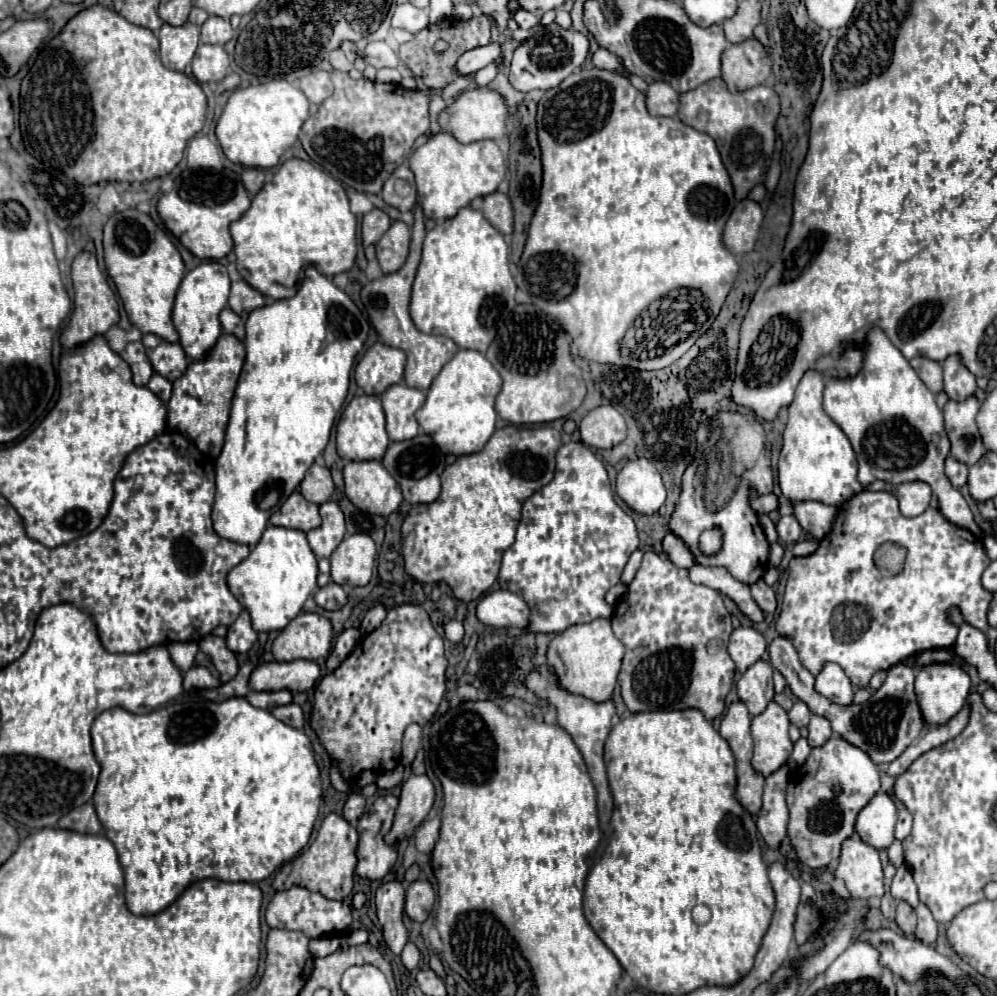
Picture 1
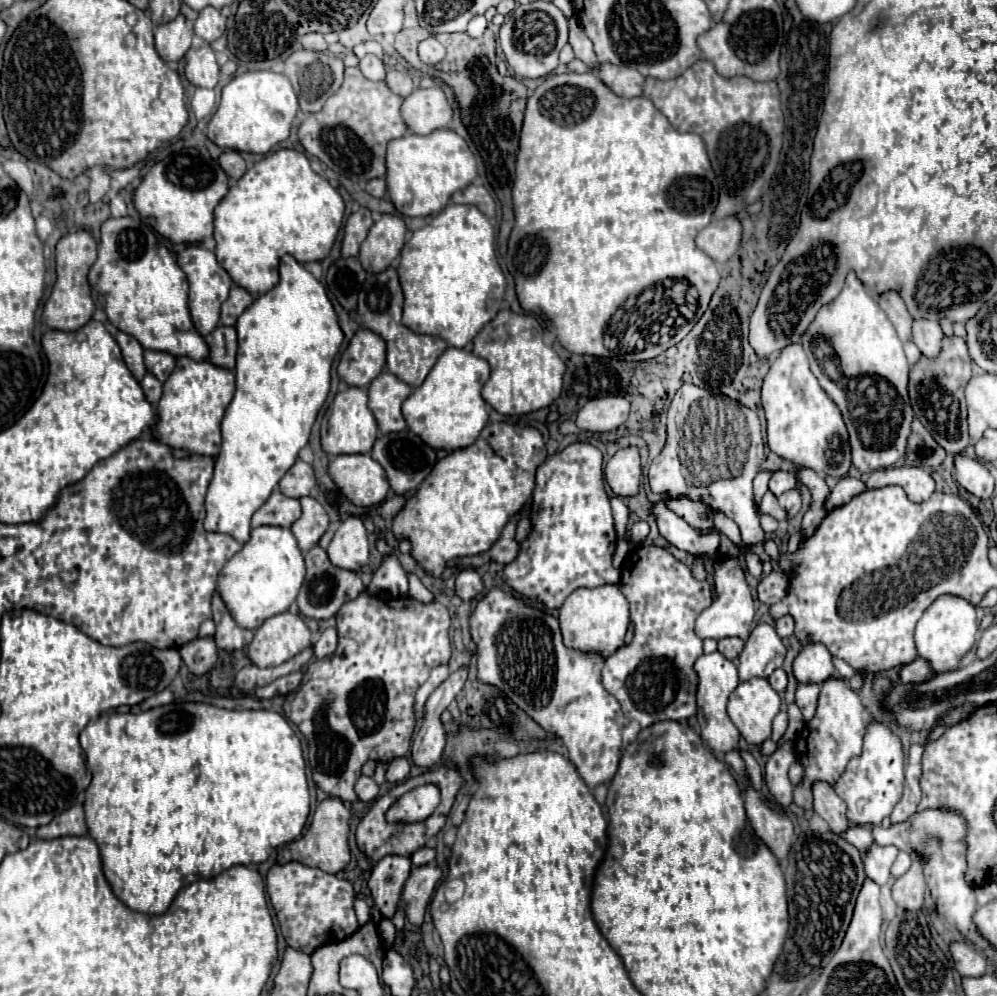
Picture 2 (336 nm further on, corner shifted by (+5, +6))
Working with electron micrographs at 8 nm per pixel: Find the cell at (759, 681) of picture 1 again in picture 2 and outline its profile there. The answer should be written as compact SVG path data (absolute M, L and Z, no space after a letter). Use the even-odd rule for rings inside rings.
M758 624L746 640L746 646L738 658L740 682L746 682L750 678L768 678L776 668L782 666L784 656L786 648L774 626Z

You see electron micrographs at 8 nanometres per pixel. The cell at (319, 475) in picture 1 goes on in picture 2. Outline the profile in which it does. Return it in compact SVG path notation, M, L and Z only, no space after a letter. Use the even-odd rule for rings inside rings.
M298 460L288 474L280 480L280 492L290 498L302 498L308 496L310 490L316 486L316 474L312 464L306 464Z

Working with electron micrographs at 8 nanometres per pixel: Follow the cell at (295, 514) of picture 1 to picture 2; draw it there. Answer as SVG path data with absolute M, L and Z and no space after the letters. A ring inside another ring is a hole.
M274 490L268 502L252 516L252 528L264 526L264 524L290 528L300 518L300 514L302 514L302 508L296 498L288 498L280 490Z

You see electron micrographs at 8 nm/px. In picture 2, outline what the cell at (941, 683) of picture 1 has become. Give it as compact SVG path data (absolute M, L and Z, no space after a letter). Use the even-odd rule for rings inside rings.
M956 596L938 598L916 624L918 656L924 656L934 672L958 670L964 664L964 658L974 648L976 634L978 634L976 608L970 602Z

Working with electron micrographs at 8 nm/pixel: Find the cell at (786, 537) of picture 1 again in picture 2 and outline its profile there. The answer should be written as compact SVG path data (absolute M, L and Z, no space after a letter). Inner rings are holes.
M788 490L788 494L782 494L778 496L778 504L788 512L788 516L796 516L800 512L800 506L802 506L802 498L800 498L800 492L798 490Z

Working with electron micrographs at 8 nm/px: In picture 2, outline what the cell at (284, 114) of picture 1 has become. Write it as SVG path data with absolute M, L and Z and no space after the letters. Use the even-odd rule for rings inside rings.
M272 70L236 74L236 78L222 88L220 106L208 122L208 138L220 148L268 154L276 144L288 138L296 112L298 96L286 76Z

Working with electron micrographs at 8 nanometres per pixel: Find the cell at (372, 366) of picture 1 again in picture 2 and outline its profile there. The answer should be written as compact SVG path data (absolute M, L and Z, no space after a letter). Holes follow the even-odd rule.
M358 330L340 358L338 374L346 384L364 388L384 370L384 364L386 342L370 330Z

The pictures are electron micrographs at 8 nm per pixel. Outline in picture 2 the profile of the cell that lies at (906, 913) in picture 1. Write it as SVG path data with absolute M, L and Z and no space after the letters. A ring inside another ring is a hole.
M918 860L912 862L910 870L894 880L892 898L896 906L904 910L920 910L926 898L926 880L922 872L922 864Z

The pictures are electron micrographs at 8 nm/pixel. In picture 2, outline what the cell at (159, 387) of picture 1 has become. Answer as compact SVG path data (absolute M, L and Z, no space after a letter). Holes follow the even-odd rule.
M148 372L148 374L144 376L144 380L140 382L140 386L142 386L146 398L148 398L152 404L158 404L160 396L162 396L162 382L160 382L154 374Z

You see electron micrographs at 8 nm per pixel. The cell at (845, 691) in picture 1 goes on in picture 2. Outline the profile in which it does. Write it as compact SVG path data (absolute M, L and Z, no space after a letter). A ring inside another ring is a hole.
M808 644L794 660L794 676L800 684L822 684L836 676L830 652L824 644Z

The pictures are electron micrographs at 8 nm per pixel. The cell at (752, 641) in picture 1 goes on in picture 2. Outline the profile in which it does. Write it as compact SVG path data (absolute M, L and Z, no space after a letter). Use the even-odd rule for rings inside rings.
M724 556L720 562L714 562L714 586L718 596L714 602L698 616L696 620L696 636L704 638L728 638L728 636L738 636L742 640L748 640L750 636L750 624L754 620L754 602L750 596L750 588L746 584L744 570L740 568L740 560L732 560Z

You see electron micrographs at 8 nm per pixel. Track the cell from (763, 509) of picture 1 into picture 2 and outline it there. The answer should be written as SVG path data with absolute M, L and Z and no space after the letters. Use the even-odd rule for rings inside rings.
M776 472L774 476L772 476L772 480L770 480L770 492L774 494L774 496L780 496L782 492L788 492L788 490L794 490L796 488L796 478L794 478L794 474L790 474L790 472Z

